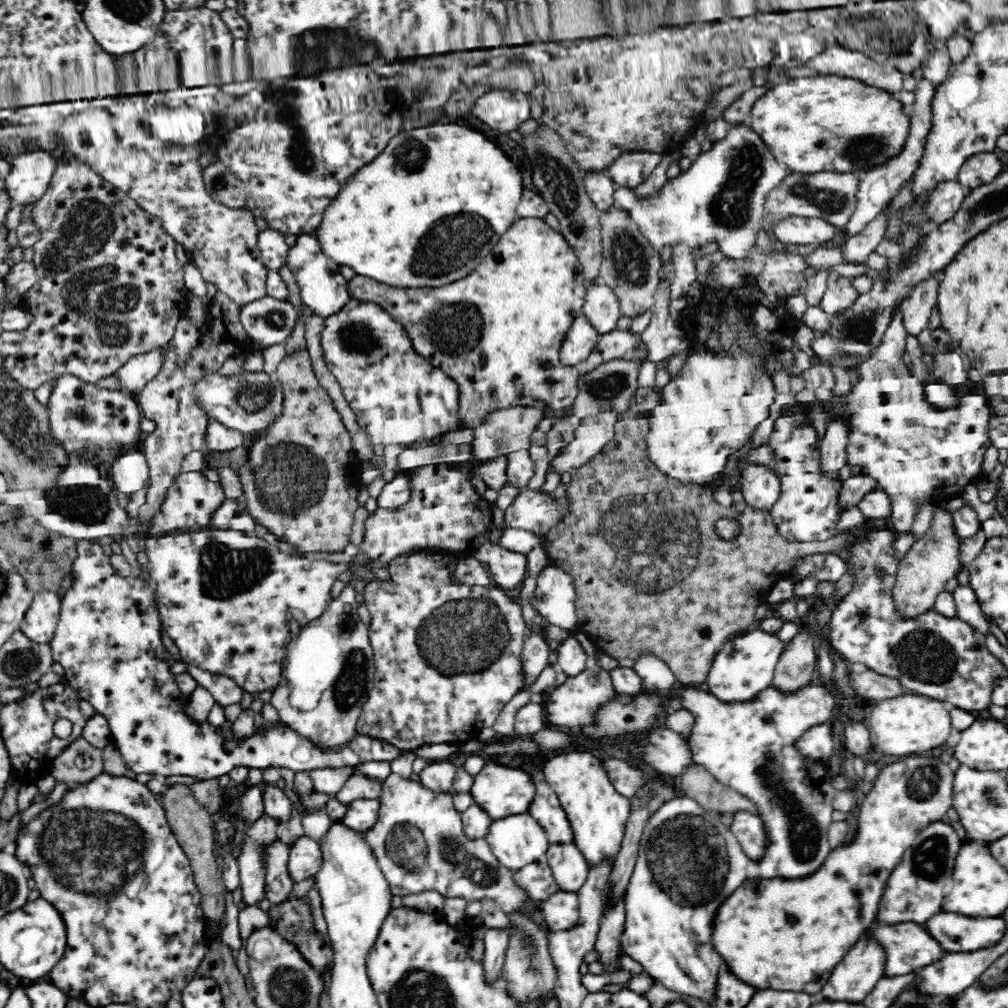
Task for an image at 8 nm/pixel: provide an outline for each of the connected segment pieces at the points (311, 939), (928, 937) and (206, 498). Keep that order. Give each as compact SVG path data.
M291 892L283 901L271 905L266 914L269 918L268 927L284 940L293 944L299 950L300 956L303 956L303 959L317 970L319 976L328 976L326 973L328 970L332 972L335 954L334 945L332 945L329 935L318 931L314 908L307 895L298 897Z
M892 924L876 928L876 938L888 952L888 976L904 976L944 958L940 942L922 926Z
M192 471L178 475L172 486L168 488L166 500L160 506L160 511L154 516L152 526L147 534L163 535L175 528L199 527L208 525L212 512L224 500L220 483L208 481L202 471Z

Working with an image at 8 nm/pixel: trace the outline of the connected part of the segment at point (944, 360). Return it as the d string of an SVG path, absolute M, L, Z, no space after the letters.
M957 351L933 354L934 370L931 380L947 385L969 382L969 374L964 370L968 363L965 357Z

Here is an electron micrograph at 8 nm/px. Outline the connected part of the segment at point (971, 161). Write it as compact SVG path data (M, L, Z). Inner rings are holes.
M993 152L978 153L966 159L957 181L968 190L990 184L1004 171L1001 160Z

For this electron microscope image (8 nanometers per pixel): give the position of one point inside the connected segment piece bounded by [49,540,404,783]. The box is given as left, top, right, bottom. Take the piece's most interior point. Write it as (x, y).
(108, 638)

